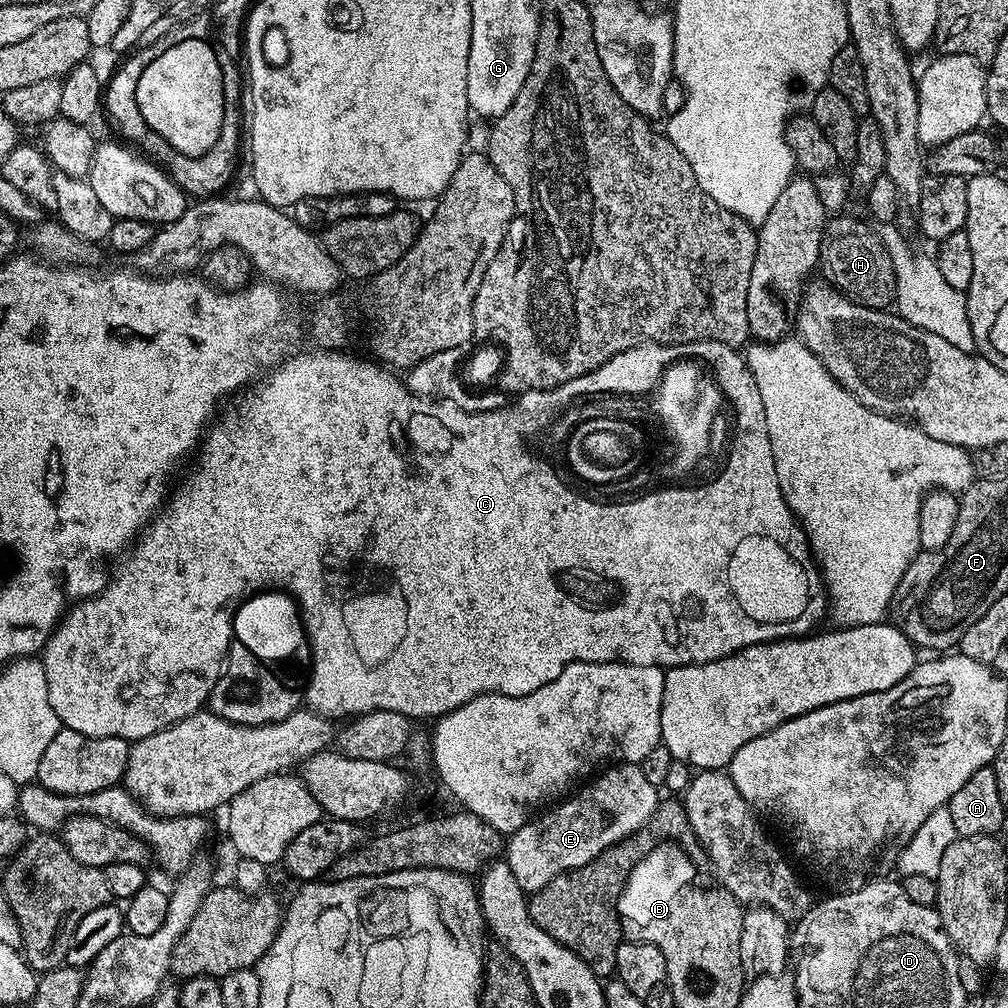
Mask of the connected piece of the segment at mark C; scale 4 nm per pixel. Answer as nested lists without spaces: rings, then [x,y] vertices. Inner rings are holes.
[[[717,344],[716,346],[702,346],[702,352],[711,358],[714,366],[718,366],[720,376],[724,380],[724,388],[728,388],[728,393],[732,395],[732,400],[736,400],[737,410],[744,412],[744,438],[736,439],[736,456],[732,456],[728,472],[724,472],[723,478],[720,479],[720,484],[705,486],[705,488],[700,488],[700,492],[663,492],[662,494],[657,494],[657,496],[648,496],[648,500],[624,504],[624,508],[596,508],[596,504],[585,502],[584,500],[575,500],[573,492],[564,492],[564,488],[560,488],[560,484],[556,484],[556,480],[552,480],[552,472],[548,472],[548,468],[544,468],[544,464],[536,464],[536,460],[528,460],[531,450],[523,445],[518,426],[518,414],[514,414],[509,410],[503,410],[503,412],[484,412],[480,410],[464,412],[450,403],[437,402],[435,399],[424,399],[421,396],[411,394],[405,381],[400,376],[399,378],[391,376],[391,374],[396,374],[389,371],[387,367],[381,366],[376,362],[366,364],[360,360],[355,360],[352,356],[340,356],[344,354],[336,350],[316,350],[313,351],[313,356],[293,354],[287,357],[263,378],[257,379],[251,386],[245,387],[231,401],[233,404],[228,409],[225,407],[219,413],[218,419],[207,429],[198,449],[198,455],[195,457],[195,460],[197,459],[196,469],[180,485],[177,483],[171,489],[170,499],[167,501],[166,507],[153,519],[147,528],[143,529],[142,535],[135,541],[131,551],[127,553],[127,556],[129,555],[128,564],[122,565],[113,576],[111,573],[110,583],[103,592],[100,592],[97,596],[89,596],[87,600],[73,603],[68,611],[64,613],[60,623],[52,631],[52,636],[49,638],[48,643],[42,649],[42,663],[45,668],[46,682],[49,684],[50,706],[54,708],[54,713],[60,719],[61,725],[70,730],[78,730],[78,734],[97,736],[98,738],[113,736],[129,742],[135,742],[155,732],[161,732],[163,728],[169,728],[170,725],[176,724],[179,720],[185,720],[187,716],[193,716],[194,713],[201,711],[207,705],[208,695],[214,690],[220,673],[226,667],[228,647],[234,643],[232,622],[236,612],[246,600],[269,590],[279,590],[283,593],[288,593],[299,607],[306,644],[308,648],[312,647],[312,677],[308,680],[307,707],[320,716],[329,718],[337,718],[336,716],[355,718],[357,716],[365,716],[367,712],[390,710],[391,712],[400,712],[416,722],[428,719],[431,721],[433,718],[444,716],[447,712],[458,710],[458,706],[470,702],[475,696],[482,696],[490,692],[500,692],[504,696],[525,696],[530,694],[534,690],[554,682],[554,678],[558,678],[558,674],[562,674],[562,670],[566,670],[566,666],[570,666],[576,660],[587,664],[614,664],[619,662],[621,664],[633,664],[634,666],[654,666],[655,668],[667,670],[677,668],[683,664],[705,664],[711,660],[734,654],[746,646],[768,644],[772,640],[787,640],[815,633],[821,627],[821,625],[819,626],[820,619],[823,616],[827,617],[830,612],[826,585],[824,577],[821,576],[819,567],[813,557],[812,549],[808,543],[808,536],[804,529],[800,527],[796,515],[790,510],[790,506],[782,494],[782,486],[778,486],[778,470],[774,470],[774,450],[770,450],[770,430],[766,430],[766,409],[763,406],[762,393],[756,392],[756,384],[752,384],[748,361],[737,349],[725,344]]]

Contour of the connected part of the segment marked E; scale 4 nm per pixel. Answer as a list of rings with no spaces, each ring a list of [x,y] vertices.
[[[640,765],[605,767],[575,794],[540,814],[545,816],[537,815],[507,837],[506,859],[510,871],[518,878],[518,886],[522,886],[524,893],[538,892],[558,878],[558,874],[601,859],[609,848],[637,832],[654,814],[657,803],[658,789],[642,774]]]

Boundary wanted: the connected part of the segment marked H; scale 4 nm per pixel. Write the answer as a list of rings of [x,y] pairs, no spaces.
[[[844,214],[833,215],[836,217],[833,220],[831,217],[824,225],[819,271],[824,271],[834,287],[855,304],[861,304],[863,308],[891,309],[896,298],[894,262],[890,262],[890,254],[880,241],[879,231],[871,223],[863,224],[852,216],[840,215]]]

